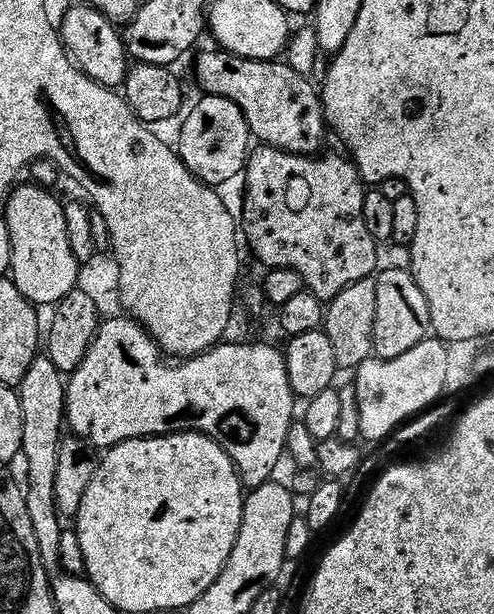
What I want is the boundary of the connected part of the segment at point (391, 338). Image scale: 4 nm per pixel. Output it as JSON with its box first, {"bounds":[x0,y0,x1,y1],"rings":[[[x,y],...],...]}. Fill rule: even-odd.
{"bounds":[373,268,432,361],"rings":[[[384,268],[375,277],[375,282],[377,283],[377,319],[373,331],[374,356],[386,361],[397,359],[397,355],[405,355],[405,351],[417,347],[417,343],[428,340],[432,332],[429,303],[425,299],[425,291],[417,287],[414,277],[405,270]]]}

